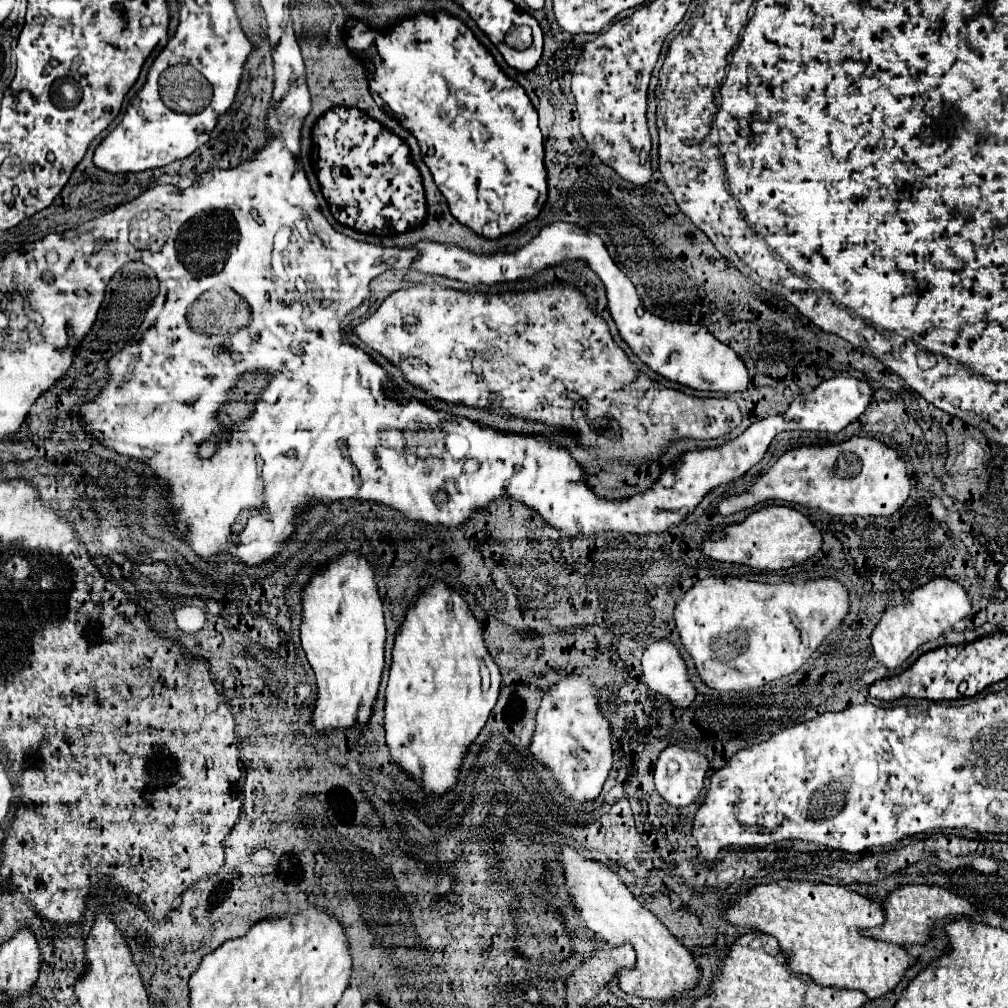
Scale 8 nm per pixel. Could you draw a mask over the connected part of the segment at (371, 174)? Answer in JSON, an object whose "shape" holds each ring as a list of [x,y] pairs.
{"shape":[[[333,108],[327,112],[313,128],[313,144],[317,146],[317,178],[321,184],[321,192],[331,208],[335,220],[343,226],[349,226],[363,234],[377,236],[395,236],[407,230],[419,228],[427,218],[427,202],[423,194],[421,174],[409,160],[409,146],[393,132],[385,130],[377,120],[369,120],[369,116],[357,112],[355,108]]]}

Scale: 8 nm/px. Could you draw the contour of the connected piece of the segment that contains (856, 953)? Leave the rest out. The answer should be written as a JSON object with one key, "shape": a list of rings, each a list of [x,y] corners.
{"shape":[[[781,880],[775,884],[761,884],[751,888],[749,894],[741,896],[731,908],[725,908],[725,918],[735,926],[757,928],[775,936],[781,944],[781,950],[787,954],[789,968],[797,974],[809,976],[819,986],[831,988],[847,988],[847,990],[861,990],[869,998],[883,998],[889,994],[905,976],[907,968],[917,962],[905,948],[885,944],[881,940],[873,940],[861,934],[861,930],[869,930],[881,926],[885,922],[885,914],[879,904],[867,900],[865,896],[847,890],[843,886],[829,886],[829,884],[813,884],[813,882],[793,882]]]}

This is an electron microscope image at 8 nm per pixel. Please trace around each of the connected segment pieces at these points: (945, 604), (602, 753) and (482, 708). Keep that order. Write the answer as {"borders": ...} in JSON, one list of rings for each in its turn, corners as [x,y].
{"borders":[[[[935,578],[929,584],[917,588],[903,606],[889,608],[871,634],[873,656],[889,670],[899,668],[921,644],[939,638],[945,630],[953,628],[955,622],[967,618],[971,602],[967,592],[949,578]]],[[[567,676],[559,684],[555,684],[541,700],[541,708],[535,716],[535,734],[531,738],[529,752],[531,756],[553,774],[553,780],[561,788],[561,792],[577,804],[587,804],[599,798],[601,788],[609,776],[613,764],[613,740],[611,726],[599,710],[599,702],[595,698],[595,686],[587,676]]],[[[435,582],[433,586],[429,586],[425,590],[425,594],[419,596],[417,604],[411,606],[411,610],[407,612],[401,628],[399,628],[399,634],[395,638],[395,648],[393,648],[393,664],[391,664],[391,672],[389,672],[389,684],[387,684],[387,698],[385,698],[385,742],[387,742],[387,748],[389,748],[389,754],[391,754],[391,760],[393,760],[393,766],[395,768],[401,768],[411,782],[415,782],[417,786],[421,786],[423,794],[427,800],[431,798],[437,798],[437,796],[443,796],[447,792],[453,792],[455,786],[457,786],[457,780],[459,780],[459,772],[461,772],[461,764],[463,764],[463,756],[467,754],[467,750],[473,746],[473,742],[477,740],[479,732],[483,730],[485,722],[489,720],[489,714],[497,702],[497,696],[499,696],[499,682],[501,682],[501,674],[499,674],[499,668],[497,664],[493,662],[491,654],[487,652],[485,648],[485,642],[483,642],[483,632],[481,632],[481,626],[477,624],[477,620],[473,618],[467,602],[463,600],[461,594],[457,594],[455,590],[451,590],[447,584],[443,582]]]]}

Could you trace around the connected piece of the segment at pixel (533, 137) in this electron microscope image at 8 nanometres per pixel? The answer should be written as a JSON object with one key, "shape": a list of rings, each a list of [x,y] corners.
{"shape":[[[439,12],[439,14],[417,14],[415,18],[411,18],[411,22],[401,22],[401,24],[397,24],[395,28],[391,28],[387,32],[367,28],[359,20],[349,20],[345,30],[347,30],[349,48],[353,52],[357,52],[367,64],[371,64],[367,74],[369,74],[369,84],[371,84],[369,88],[371,88],[371,96],[373,96],[375,104],[381,106],[393,118],[397,118],[401,122],[401,126],[417,138],[417,142],[421,146],[423,162],[431,170],[437,188],[445,196],[447,206],[449,206],[451,214],[459,220],[459,224],[471,228],[475,234],[479,234],[487,240],[497,240],[505,234],[511,234],[511,232],[519,230],[523,224],[527,224],[527,222],[535,220],[535,216],[539,216],[543,204],[547,202],[547,170],[545,170],[545,162],[543,162],[545,160],[543,136],[541,136],[541,130],[537,126],[537,110],[533,108],[533,104],[531,104],[529,96],[525,94],[525,90],[515,80],[507,78],[501,72],[501,68],[495,64],[489,50],[473,36],[473,32],[461,20],[449,16],[447,12]]]}

